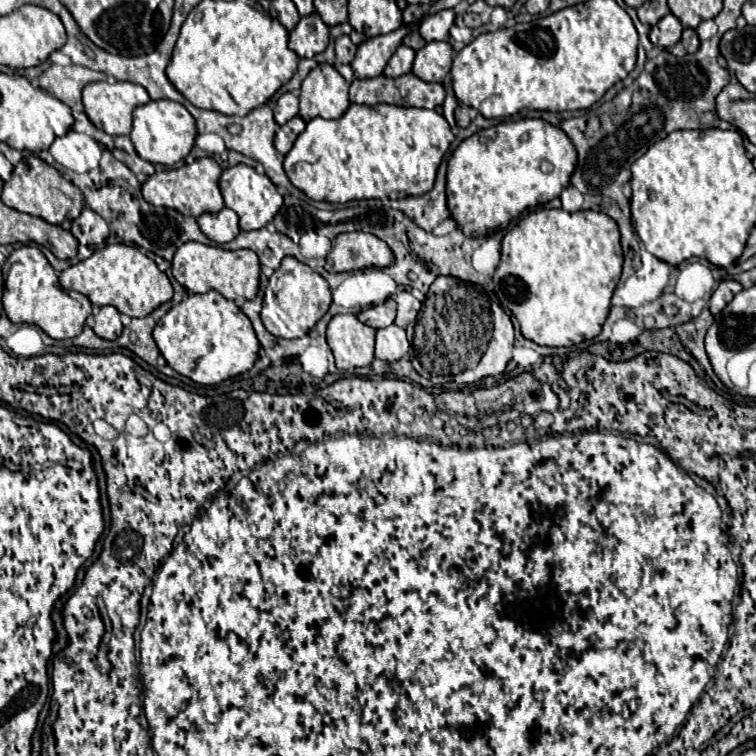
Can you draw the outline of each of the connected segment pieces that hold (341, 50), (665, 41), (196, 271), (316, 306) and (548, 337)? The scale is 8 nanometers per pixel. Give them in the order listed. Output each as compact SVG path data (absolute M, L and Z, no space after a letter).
M342 35L335 40L334 50L339 63L352 63L352 59L356 55L356 45L350 41L348 35Z
M668 13L666 17L662 17L656 23L656 27L650 29L650 39L664 49L672 49L678 43L678 39L682 35L682 29L684 29L682 23L672 13Z
M188 241L180 245L178 251L174 253L172 275L188 293L208 293L210 289L214 289L230 301L236 299L240 301L240 299L256 297L260 285L260 263L258 263L258 255L248 249L226 251L222 247Z
M288 257L268 281L260 315L262 315L264 327L272 335L284 337L284 339L296 339L296 337L304 337L322 319L330 303L332 303L332 297L330 297L330 287L326 279L316 271L312 271L308 265L300 263L298 259Z
M562 209L532 211L502 239L502 259L494 273L494 291L518 323L524 339L548 347L570 347L602 331L610 311L610 297L622 273L622 249L616 223L596 211L566 213Z

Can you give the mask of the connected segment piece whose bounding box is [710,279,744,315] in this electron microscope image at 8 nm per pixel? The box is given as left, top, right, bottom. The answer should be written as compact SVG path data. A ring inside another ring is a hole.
M726 279L726 281L722 281L720 285L718 285L718 289L712 293L712 297L710 297L710 311L712 311L712 315L718 315L730 301L732 301L732 297L736 295L736 293L740 293L744 287L740 287L740 283L738 281L734 281L734 279Z

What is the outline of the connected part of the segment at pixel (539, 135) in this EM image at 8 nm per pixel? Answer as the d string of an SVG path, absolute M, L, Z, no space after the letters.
M542 119L506 121L478 131L464 139L448 159L446 199L450 215L466 237L492 235L522 211L558 197L570 185L576 161L576 147L568 135Z

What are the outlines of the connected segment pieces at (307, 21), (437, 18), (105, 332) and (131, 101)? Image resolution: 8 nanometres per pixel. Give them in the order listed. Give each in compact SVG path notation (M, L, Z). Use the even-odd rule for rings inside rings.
M312 13L308 17L302 17L300 23L290 31L288 47L298 57L312 57L326 49L328 45L328 27L320 19L318 13Z
M446 9L446 11L438 11L438 13L432 13L428 17L424 17L420 21L420 35L424 41L444 41L448 39L448 29L452 27L454 23L454 11L452 9Z
M102 307L98 311L98 315L94 317L94 331L96 335L100 335L102 339L118 339L122 333L122 321L120 321L120 313L114 307Z
M96 81L88 83L82 91L82 103L88 119L108 135L128 135L132 131L132 111L136 105L148 103L150 97L142 85L126 83L126 81Z

